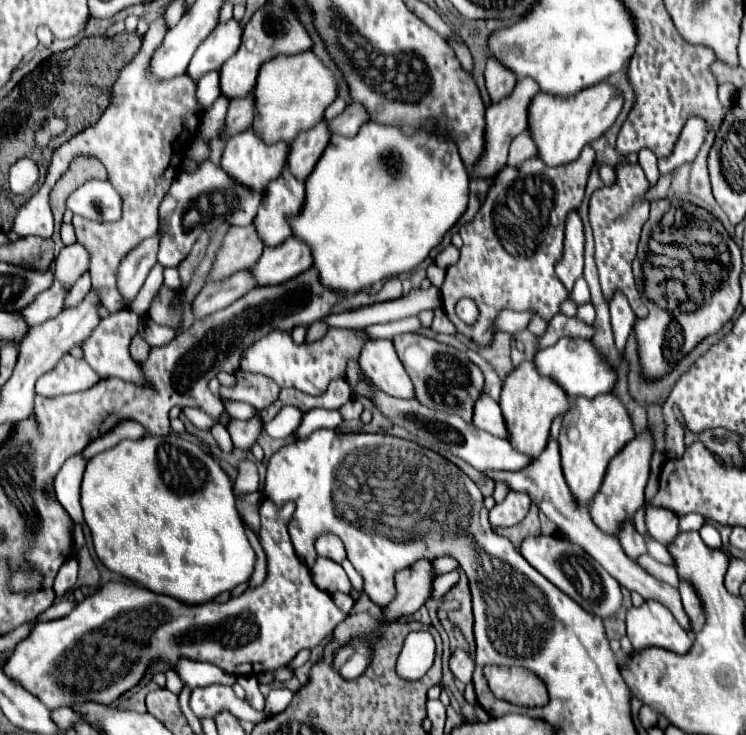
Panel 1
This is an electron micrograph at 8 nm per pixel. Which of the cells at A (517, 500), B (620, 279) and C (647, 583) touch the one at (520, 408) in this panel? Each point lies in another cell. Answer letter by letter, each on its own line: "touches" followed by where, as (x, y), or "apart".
A: apart
B: apart
C: touches (543, 450)

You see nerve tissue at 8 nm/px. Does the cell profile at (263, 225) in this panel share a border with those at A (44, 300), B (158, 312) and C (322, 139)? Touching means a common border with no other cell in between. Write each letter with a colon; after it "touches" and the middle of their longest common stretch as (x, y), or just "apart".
A: apart
B: apart
C: touches (294, 175)

